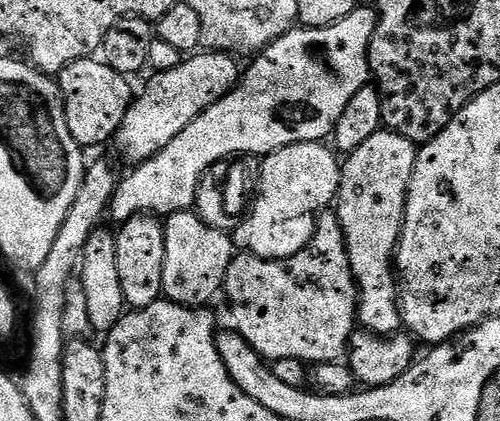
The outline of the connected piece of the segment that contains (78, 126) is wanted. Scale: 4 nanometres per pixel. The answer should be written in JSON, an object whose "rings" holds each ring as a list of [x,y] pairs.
{"rings":[[[97,57],[81,58],[72,64],[68,64],[57,75],[58,89],[62,91],[62,102],[66,106],[66,119],[68,120],[68,132],[72,132],[72,140],[76,140],[79,146],[102,146],[106,141],[117,135],[120,124],[124,124],[124,116],[128,112],[132,101],[130,94],[131,79],[120,72],[112,72],[108,64],[104,64]]]}

